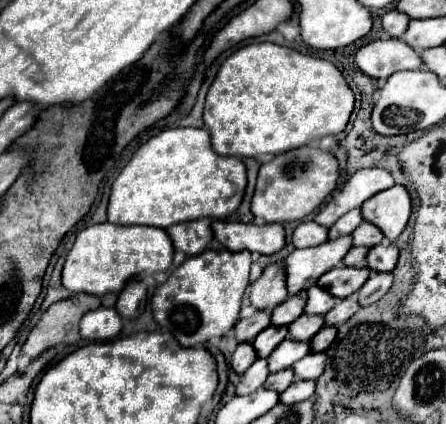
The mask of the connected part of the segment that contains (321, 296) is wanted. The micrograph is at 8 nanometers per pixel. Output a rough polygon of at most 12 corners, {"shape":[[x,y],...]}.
{"shape":[[314,284],[308,288],[306,314],[326,314],[338,300]]}

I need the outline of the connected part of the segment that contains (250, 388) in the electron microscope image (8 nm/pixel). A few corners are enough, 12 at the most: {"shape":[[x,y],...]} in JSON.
{"shape":[[258,358],[242,376],[238,396],[258,390],[270,370],[266,358]]}

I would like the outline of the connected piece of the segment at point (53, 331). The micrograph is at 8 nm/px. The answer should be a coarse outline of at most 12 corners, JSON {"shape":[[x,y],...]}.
{"shape":[[74,294],[52,304],[30,332],[30,360],[80,340],[78,322],[100,298]]}

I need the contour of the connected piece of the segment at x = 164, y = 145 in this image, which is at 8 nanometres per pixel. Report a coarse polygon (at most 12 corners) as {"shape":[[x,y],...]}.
{"shape":[[206,128],[148,140],[108,222],[168,228],[240,206],[244,162]]}

